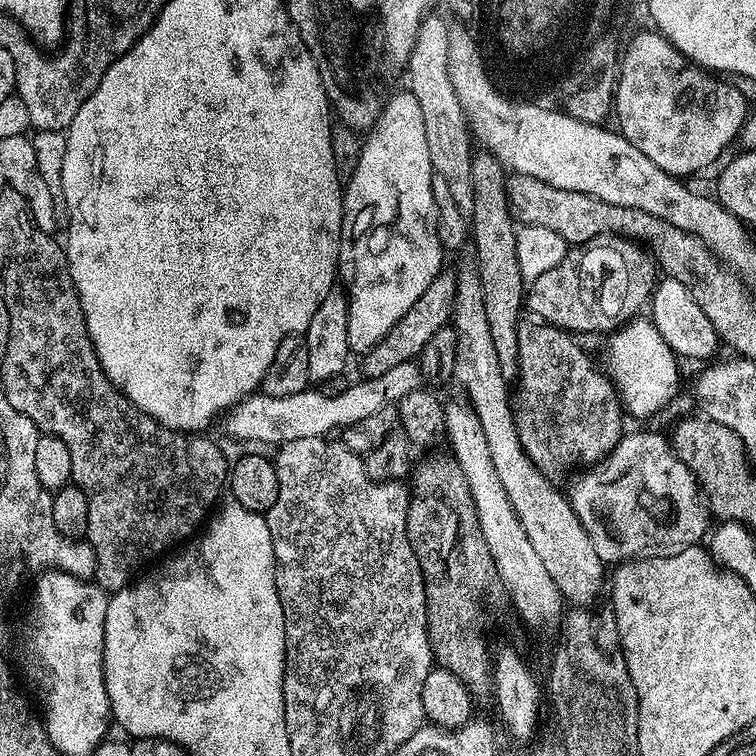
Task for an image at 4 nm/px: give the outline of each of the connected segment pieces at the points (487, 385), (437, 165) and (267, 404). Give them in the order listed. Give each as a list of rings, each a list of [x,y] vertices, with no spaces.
[[[469,266],[458,272],[456,282],[456,301],[452,307],[451,326],[457,334],[456,369],[455,379],[460,379],[462,387],[468,391],[467,403],[476,412],[481,422],[482,431],[486,434],[486,443],[490,448],[490,458],[493,459],[494,470],[501,479],[502,486],[513,504],[523,530],[526,530],[526,538],[530,538],[531,545],[547,567],[550,577],[561,591],[563,599],[572,606],[592,606],[600,596],[600,591],[606,588],[606,566],[602,558],[598,558],[598,550],[594,550],[594,542],[590,542],[590,534],[578,522],[578,514],[574,514],[571,499],[564,496],[555,488],[553,481],[544,473],[536,469],[536,463],[524,452],[520,441],[520,435],[516,429],[516,417],[513,405],[508,405],[509,381],[505,380],[500,363],[498,362],[498,350],[494,348],[494,338],[490,338],[490,322],[486,322],[486,306],[484,305],[484,291],[480,281],[480,273],[475,267]]]
[[[436,15],[425,16],[420,24],[418,38],[414,42],[414,50],[408,59],[406,71],[408,80],[412,83],[409,84],[410,91],[414,94],[414,98],[418,98],[418,106],[422,110],[422,123],[426,126],[426,146],[430,149],[432,171],[435,175],[446,178],[446,186],[450,186],[450,194],[454,194],[458,210],[468,214],[474,206],[474,182],[470,182],[474,136],[458,102],[458,94],[454,94],[454,82],[450,82],[448,69],[450,33],[444,25],[443,18]]]
[[[407,360],[386,370],[386,374],[352,382],[348,390],[334,397],[328,397],[321,390],[305,390],[290,394],[290,398],[270,398],[263,394],[253,394],[223,413],[224,432],[232,440],[253,440],[256,444],[273,446],[294,442],[298,438],[327,437],[335,428],[349,428],[354,422],[362,422],[362,418],[370,418],[374,410],[382,410],[387,404],[396,404],[406,394],[419,389],[421,384],[419,363]]]

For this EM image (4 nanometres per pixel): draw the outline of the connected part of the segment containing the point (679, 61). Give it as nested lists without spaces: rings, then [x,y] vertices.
[[[640,30],[637,35],[639,40],[631,50],[623,50],[623,59],[618,64],[614,101],[614,116],[620,119],[618,131],[638,146],[654,166],[666,170],[666,174],[689,178],[710,167],[727,150],[728,143],[739,137],[740,129],[750,115],[748,100],[734,85],[724,81],[727,79],[717,78],[709,69],[688,60],[666,36],[655,30]]]

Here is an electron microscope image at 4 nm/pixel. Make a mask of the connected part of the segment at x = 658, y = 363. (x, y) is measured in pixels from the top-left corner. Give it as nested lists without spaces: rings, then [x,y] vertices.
[[[633,318],[607,337],[608,364],[606,371],[617,392],[623,411],[629,417],[652,416],[660,412],[676,396],[680,388],[678,357],[672,347],[662,338],[651,319]]]

